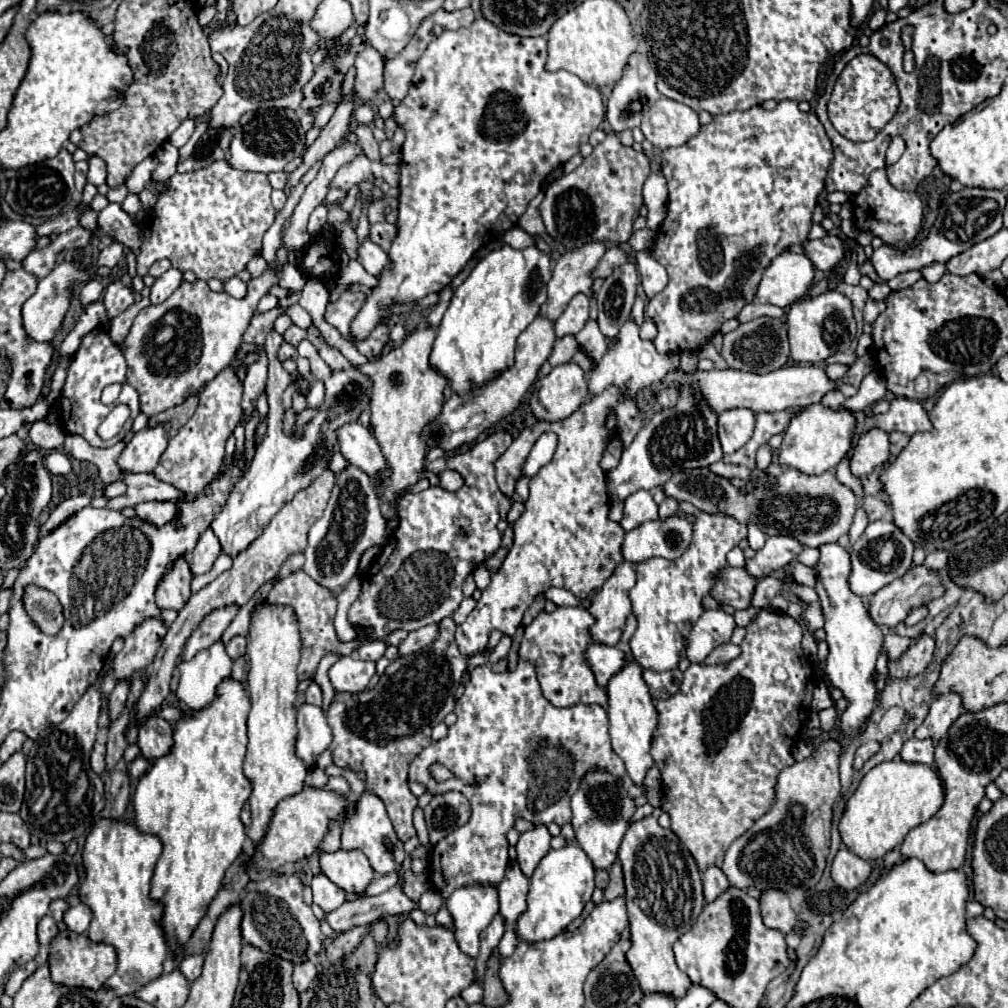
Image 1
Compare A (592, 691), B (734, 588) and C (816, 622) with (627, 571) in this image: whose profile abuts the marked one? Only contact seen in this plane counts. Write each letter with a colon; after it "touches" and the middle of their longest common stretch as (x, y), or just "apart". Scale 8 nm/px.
A: touches (591, 623)
B: apart
C: apart

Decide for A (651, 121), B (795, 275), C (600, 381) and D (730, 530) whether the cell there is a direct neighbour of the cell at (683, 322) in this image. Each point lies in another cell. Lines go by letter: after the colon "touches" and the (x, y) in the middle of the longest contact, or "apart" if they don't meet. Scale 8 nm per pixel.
A: touches (685, 141)
B: touches (763, 271)
C: touches (660, 352)
D: apart

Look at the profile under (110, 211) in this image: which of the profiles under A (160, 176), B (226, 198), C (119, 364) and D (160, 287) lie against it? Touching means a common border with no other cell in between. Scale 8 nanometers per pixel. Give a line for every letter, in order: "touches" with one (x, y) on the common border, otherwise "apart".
A: apart
B: touches (139, 243)
C: apart
D: apart

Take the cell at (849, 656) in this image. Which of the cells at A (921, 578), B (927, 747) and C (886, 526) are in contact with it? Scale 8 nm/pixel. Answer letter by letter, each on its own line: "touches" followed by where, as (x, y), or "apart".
A: touches (871, 618)
B: apart
C: touches (849, 575)

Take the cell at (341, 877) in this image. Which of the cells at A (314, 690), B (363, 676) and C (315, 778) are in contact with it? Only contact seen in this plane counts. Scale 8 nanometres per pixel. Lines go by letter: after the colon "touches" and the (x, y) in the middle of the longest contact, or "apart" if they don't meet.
A: apart
B: apart
C: apart

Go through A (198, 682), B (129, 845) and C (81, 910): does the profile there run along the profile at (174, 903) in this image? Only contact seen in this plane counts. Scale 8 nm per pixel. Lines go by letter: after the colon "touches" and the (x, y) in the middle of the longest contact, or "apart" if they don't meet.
A: touches (214, 695)
B: touches (153, 875)
C: apart

